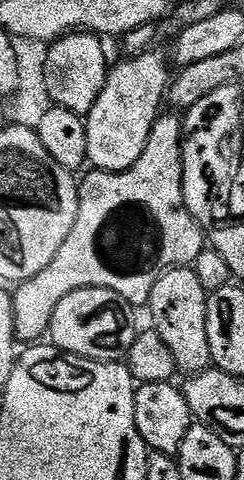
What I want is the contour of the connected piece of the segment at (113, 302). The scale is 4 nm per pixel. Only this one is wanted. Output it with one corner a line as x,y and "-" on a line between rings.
84,288
75,290
55,306
55,314
49,323
48,339
54,348
70,352
88,360
120,361
128,357
131,342
139,331
133,325
131,306
115,290

